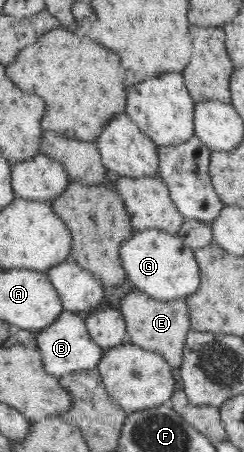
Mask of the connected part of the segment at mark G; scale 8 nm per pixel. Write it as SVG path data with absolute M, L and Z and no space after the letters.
M156 227L133 231L123 239L118 247L118 258L127 273L127 278L139 291L163 302L169 302L175 298L184 300L186 295L193 294L197 290L201 282L193 249L187 246L178 235L169 234Z

